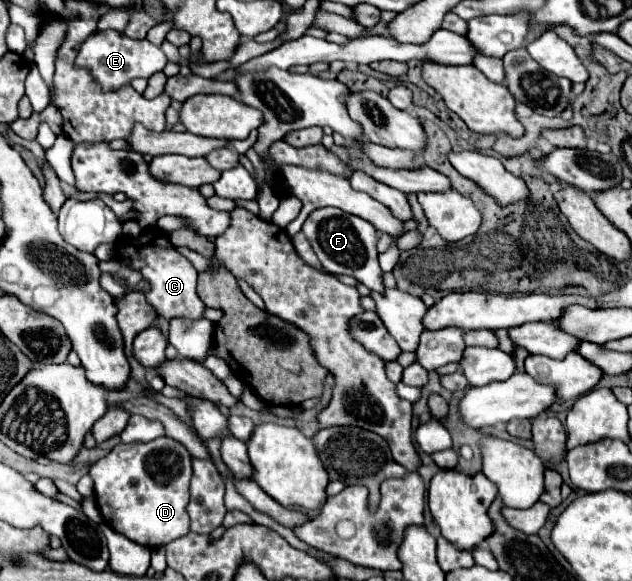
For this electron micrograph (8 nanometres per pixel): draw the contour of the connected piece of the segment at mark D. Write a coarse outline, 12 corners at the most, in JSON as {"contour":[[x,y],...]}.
{"contour":[[120,443],[91,467],[105,523],[157,549],[189,533],[191,455]]}

